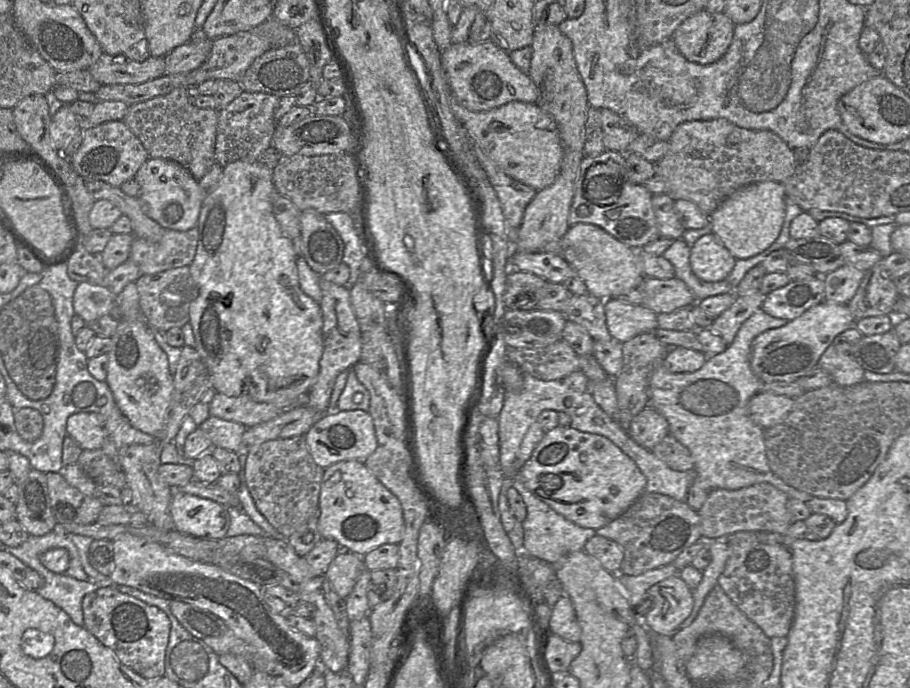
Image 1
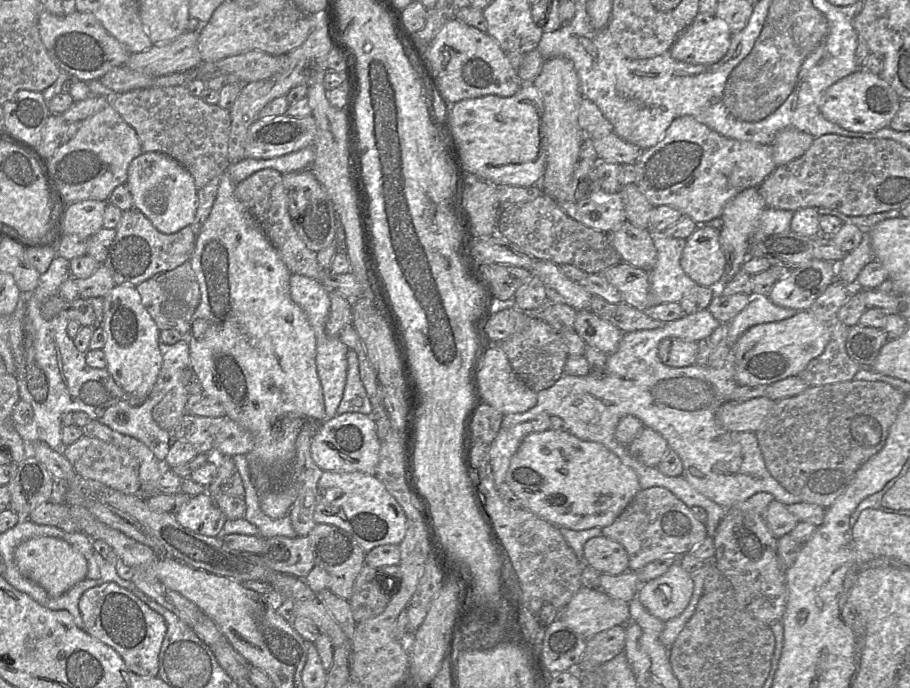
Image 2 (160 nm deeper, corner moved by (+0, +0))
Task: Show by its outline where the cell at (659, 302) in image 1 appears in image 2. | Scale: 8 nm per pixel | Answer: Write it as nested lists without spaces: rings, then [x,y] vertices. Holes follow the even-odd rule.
[[[621,262],[601,273],[620,293],[623,302],[640,311],[649,305],[649,271]]]

